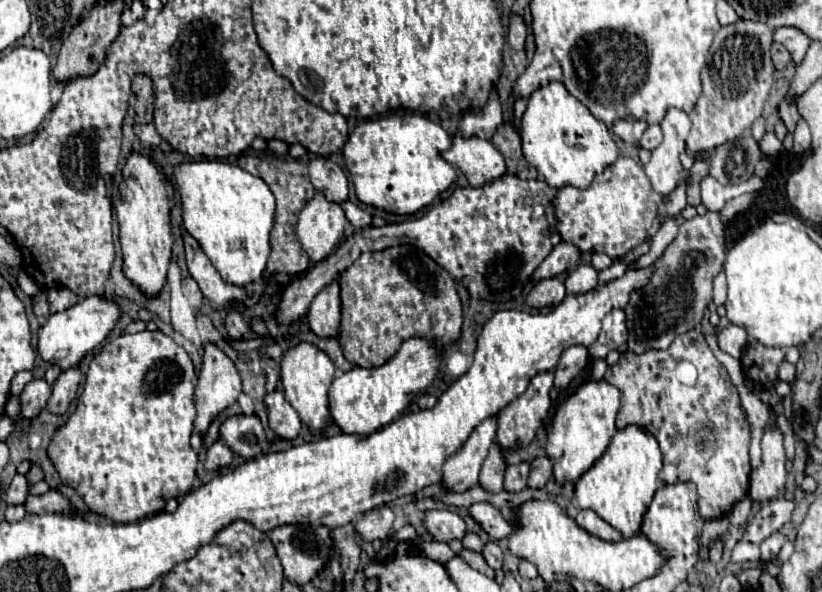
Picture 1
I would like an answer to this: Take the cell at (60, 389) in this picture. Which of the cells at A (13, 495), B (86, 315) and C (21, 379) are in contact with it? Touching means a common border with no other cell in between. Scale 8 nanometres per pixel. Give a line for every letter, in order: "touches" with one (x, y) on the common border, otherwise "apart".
A: apart
B: touches (70, 366)
C: apart

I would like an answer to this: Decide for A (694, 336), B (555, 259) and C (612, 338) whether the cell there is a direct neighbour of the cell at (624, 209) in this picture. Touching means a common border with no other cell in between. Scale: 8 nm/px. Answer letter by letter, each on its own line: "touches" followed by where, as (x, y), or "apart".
A: apart
B: touches (572, 244)
C: apart

